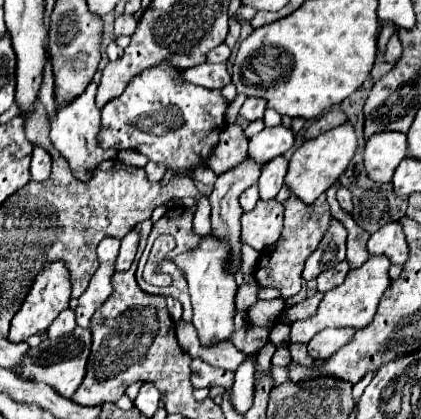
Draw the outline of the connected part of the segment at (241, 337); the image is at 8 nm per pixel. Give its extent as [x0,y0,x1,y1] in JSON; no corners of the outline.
[175,233,269,351]

